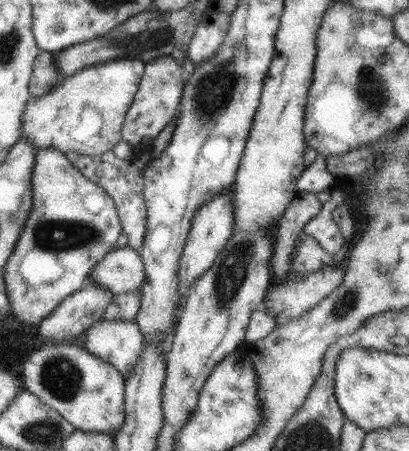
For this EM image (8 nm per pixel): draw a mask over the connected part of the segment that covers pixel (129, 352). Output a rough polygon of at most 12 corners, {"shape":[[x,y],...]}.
{"shape":[[102,318],[83,346],[128,378],[145,336],[135,321]]}

